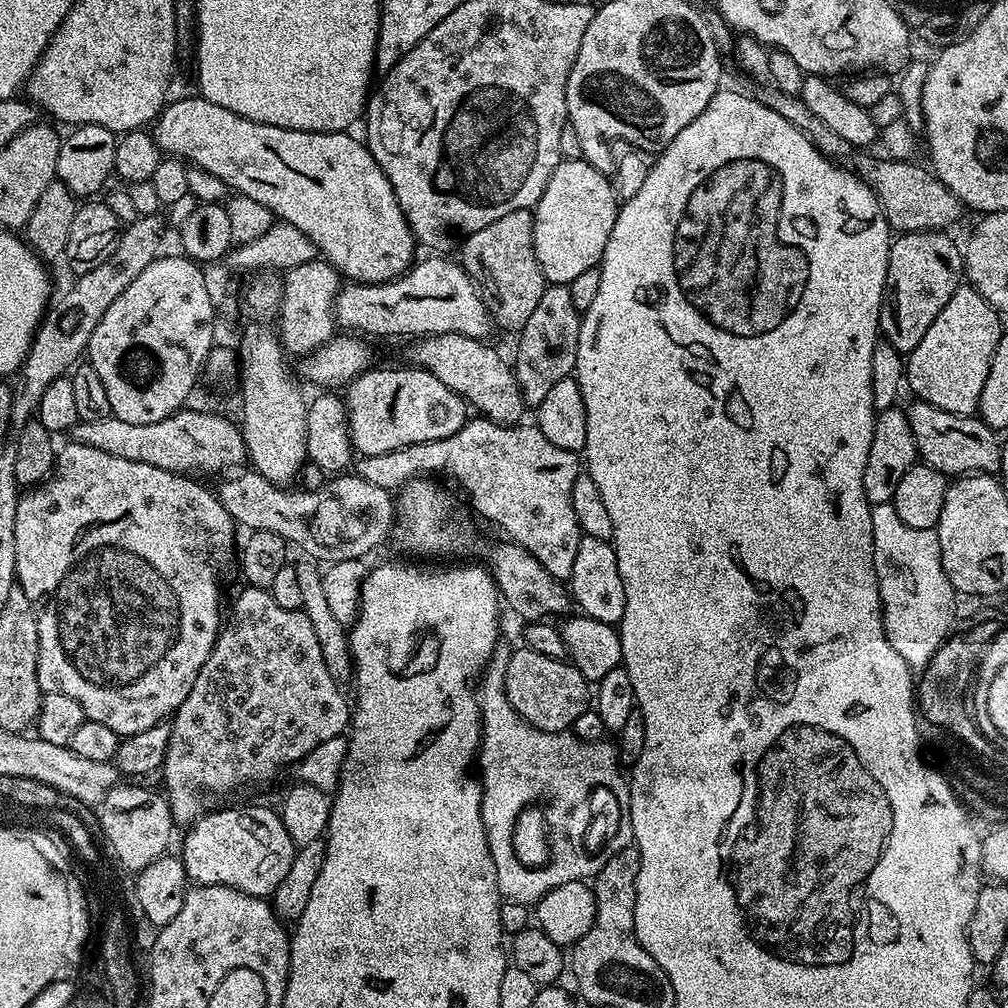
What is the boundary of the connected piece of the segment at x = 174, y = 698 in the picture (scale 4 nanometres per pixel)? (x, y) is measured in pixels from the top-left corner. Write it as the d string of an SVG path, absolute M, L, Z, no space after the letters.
M68 442L68 445L62 447L56 453L55 464L52 473L43 483L29 487L23 493L18 502L17 513L15 515L14 525L14 558L16 559L16 577L18 587L26 594L26 598L30 598L30 606L32 613L36 616L38 622L38 686L41 693L61 692L67 694L68 697L74 698L74 702L78 702L78 706L82 706L85 717L94 722L102 722L102 726L110 726L110 730L114 730L120 737L133 736L142 730L150 730L150 726L167 721L169 717L175 713L176 709L182 706L182 702L186 702L186 694L190 694L190 686L194 686L194 678L198 678L198 674L202 670L202 666L206 666L206 658L210 658L212 647L216 644L216 638L220 634L222 627L222 612L220 616L220 579L224 576L224 571L228 567L233 567L234 557L238 552L238 540L236 544L236 532L238 533L238 525L233 520L232 515L226 510L226 506L222 506L219 495L215 491L212 492L208 488L203 488L199 484L199 479L193 478L188 474L179 472L171 472L170 470L162 470L158 466L150 466L146 462L130 462L130 458L118 458L114 454L106 454L106 450L96 450L94 446L86 446L85 444L77 444Z

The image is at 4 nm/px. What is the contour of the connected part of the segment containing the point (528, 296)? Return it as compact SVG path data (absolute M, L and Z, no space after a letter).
M530 208L502 214L502 218L490 222L490 226L482 226L482 230L464 237L458 248L459 263L463 264L468 277L480 289L480 297L497 329L524 328L546 287L538 258L534 258L532 214L533 209Z

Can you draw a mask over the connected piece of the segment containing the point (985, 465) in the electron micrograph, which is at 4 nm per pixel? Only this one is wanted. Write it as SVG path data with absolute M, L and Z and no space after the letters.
M913 399L906 411L919 459L949 478L977 472L996 474L1000 471L1000 440L984 436L986 425L976 416L959 416L938 410L925 400Z

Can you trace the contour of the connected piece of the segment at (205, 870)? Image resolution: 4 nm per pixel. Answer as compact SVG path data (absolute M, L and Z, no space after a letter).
M220 808L209 810L187 829L184 836L184 849L178 852L184 861L184 870L193 885L221 884L237 888L251 896L271 897L273 890L286 878L286 870L290 870L290 862L294 862L294 854L298 845L286 834L286 826L282 826L279 811L268 808L244 808L239 812L236 808Z

